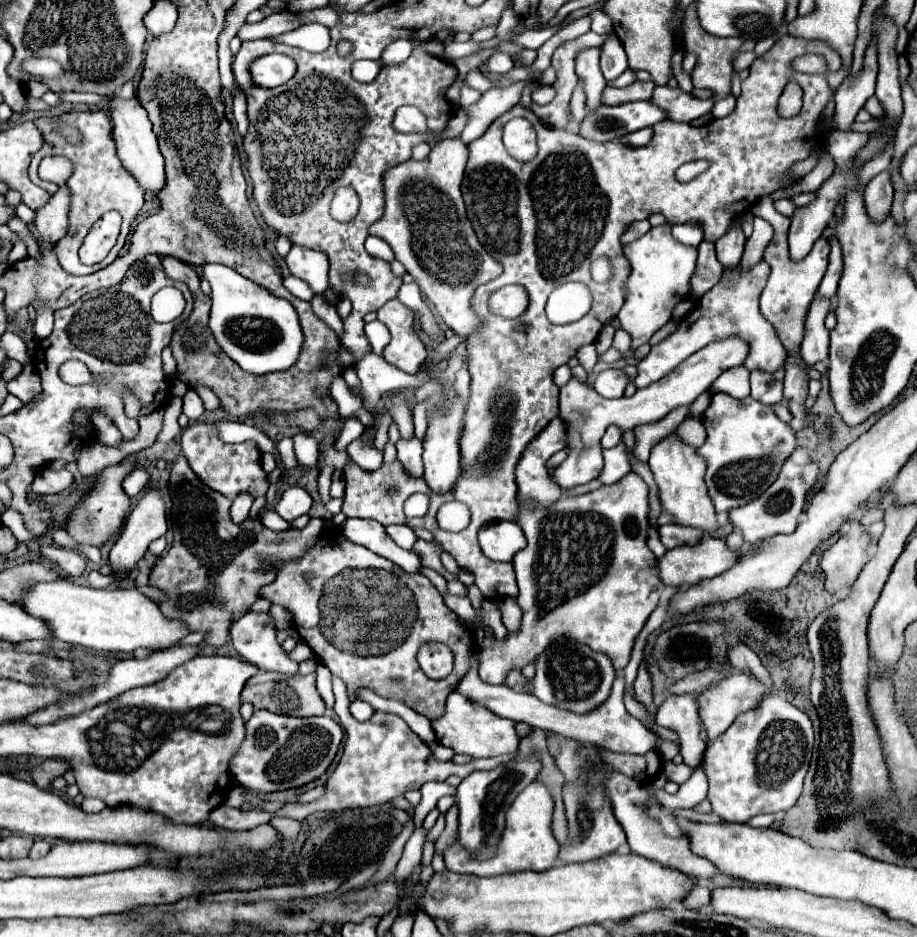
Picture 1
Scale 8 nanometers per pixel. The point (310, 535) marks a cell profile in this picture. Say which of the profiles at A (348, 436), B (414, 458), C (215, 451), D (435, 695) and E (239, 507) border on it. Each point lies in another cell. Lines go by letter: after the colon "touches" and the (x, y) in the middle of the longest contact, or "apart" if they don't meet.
A: apart
B: apart
C: touches (202, 481)
D: touches (287, 560)
E: touches (231, 519)

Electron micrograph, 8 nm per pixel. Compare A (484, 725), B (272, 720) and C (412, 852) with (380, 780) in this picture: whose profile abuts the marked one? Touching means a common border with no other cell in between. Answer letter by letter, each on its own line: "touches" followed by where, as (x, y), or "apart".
A: touches (493, 756)
B: touches (341, 726)
C: apart

